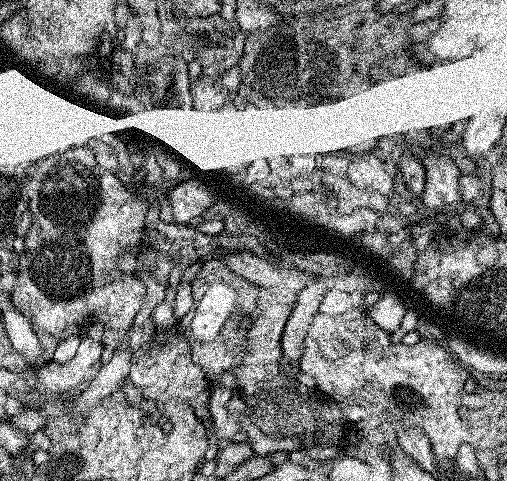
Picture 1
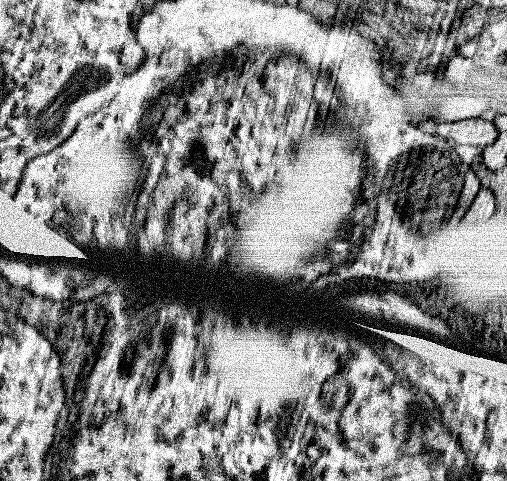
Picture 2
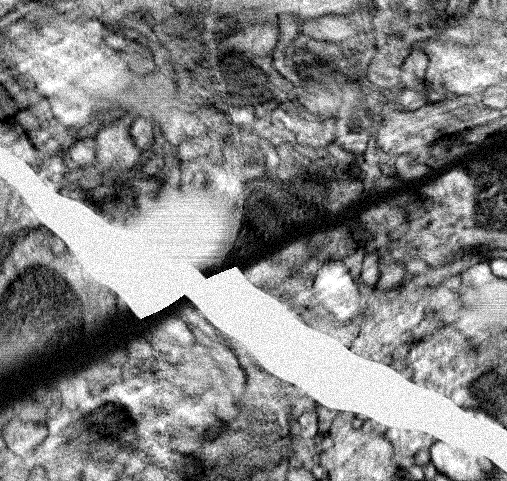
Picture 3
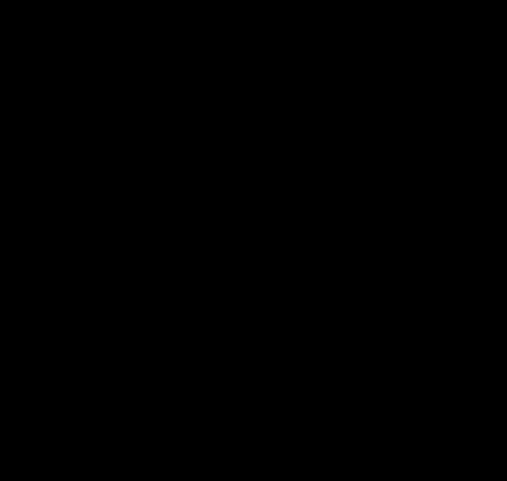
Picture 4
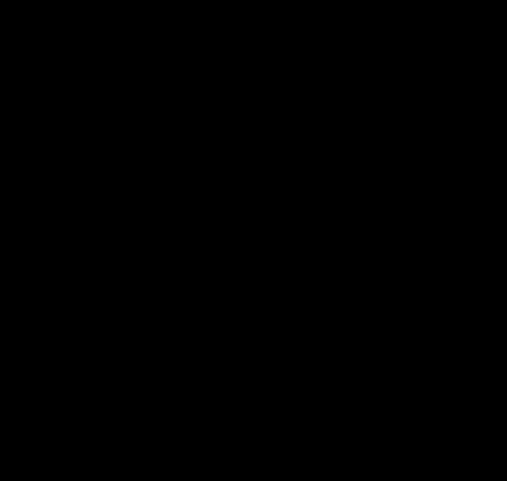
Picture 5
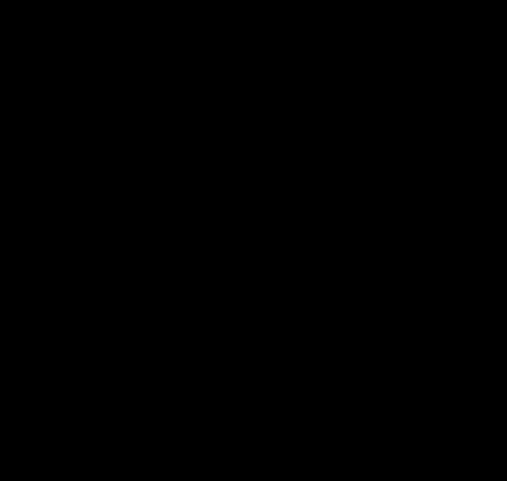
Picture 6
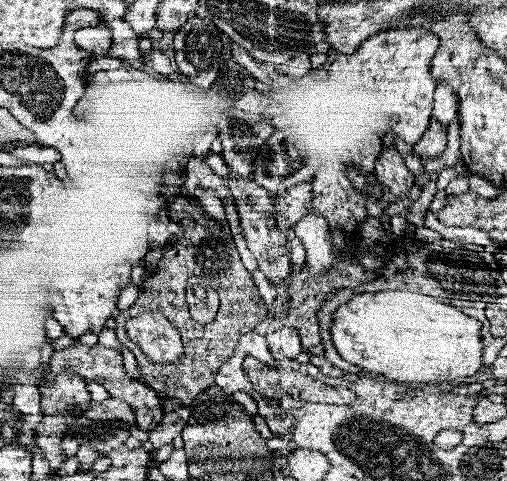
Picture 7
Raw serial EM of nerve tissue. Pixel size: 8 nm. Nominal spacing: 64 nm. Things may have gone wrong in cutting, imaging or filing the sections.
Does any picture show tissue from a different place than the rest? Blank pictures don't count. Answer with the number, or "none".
2

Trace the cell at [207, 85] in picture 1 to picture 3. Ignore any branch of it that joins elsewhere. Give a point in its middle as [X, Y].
[320, 104]

